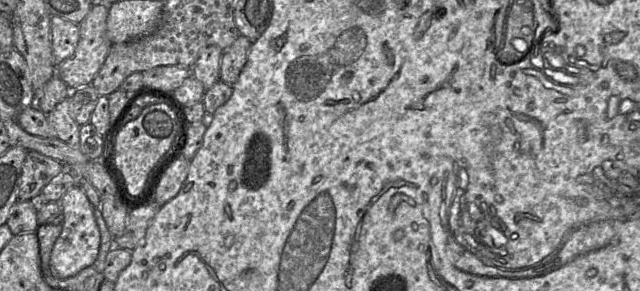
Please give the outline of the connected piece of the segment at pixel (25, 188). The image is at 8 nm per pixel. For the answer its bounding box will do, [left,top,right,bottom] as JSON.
[18,151,65,201]

